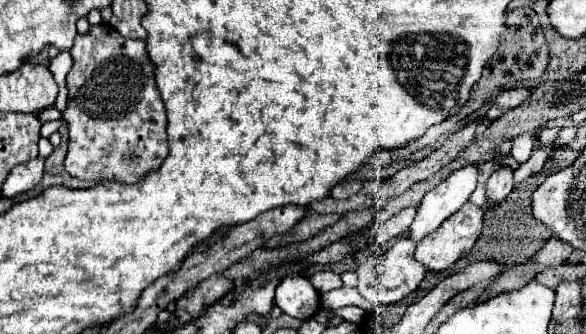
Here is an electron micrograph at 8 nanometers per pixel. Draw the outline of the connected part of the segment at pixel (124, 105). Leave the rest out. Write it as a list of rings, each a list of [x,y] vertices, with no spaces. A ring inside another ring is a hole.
[[[100,23],[100,25],[90,25],[90,31],[84,33],[84,35],[76,35],[76,43],[74,47],[70,49],[70,55],[74,59],[74,65],[66,77],[66,85],[68,85],[68,105],[62,113],[62,117],[66,119],[68,123],[68,135],[70,135],[70,141],[68,141],[68,155],[66,155],[66,161],[64,161],[64,167],[70,175],[78,177],[78,179],[102,179],[102,181],[122,181],[122,183],[134,183],[138,181],[140,177],[144,177],[146,173],[150,173],[152,169],[156,169],[158,165],[162,165],[162,161],[166,159],[168,155],[168,139],[166,139],[166,125],[168,125],[168,117],[166,117],[166,107],[164,107],[164,101],[160,97],[160,91],[154,83],[154,67],[152,67],[152,61],[146,53],[146,45],[142,39],[128,39],[128,37],[122,37],[114,27],[106,25],[106,23]],[[130,155],[136,157],[136,161],[130,159]]]

